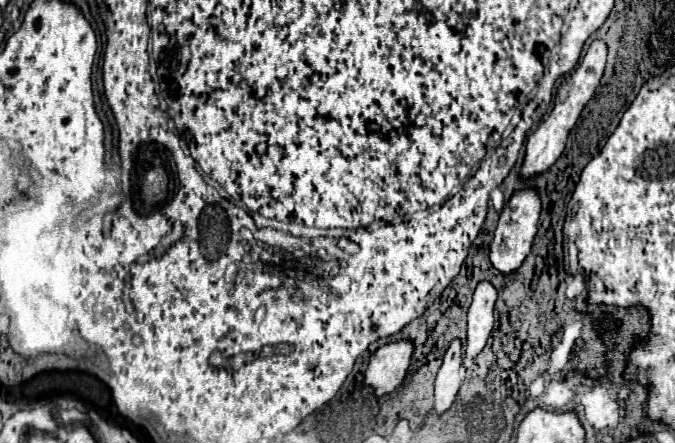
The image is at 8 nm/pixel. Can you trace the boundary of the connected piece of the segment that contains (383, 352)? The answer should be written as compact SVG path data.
M408 340L392 342L376 350L370 358L364 382L374 388L376 396L394 392L406 378L412 358L412 344Z

